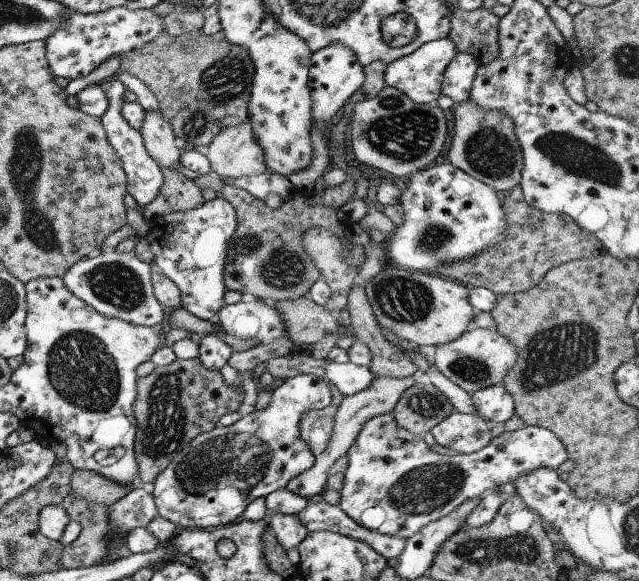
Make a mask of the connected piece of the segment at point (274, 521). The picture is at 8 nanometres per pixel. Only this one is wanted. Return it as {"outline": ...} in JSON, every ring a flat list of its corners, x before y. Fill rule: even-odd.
{"outline":[[267,512,266,517,268,526,273,530,278,544,284,551,296,548,307,534,304,524,300,524,294,514]]}

